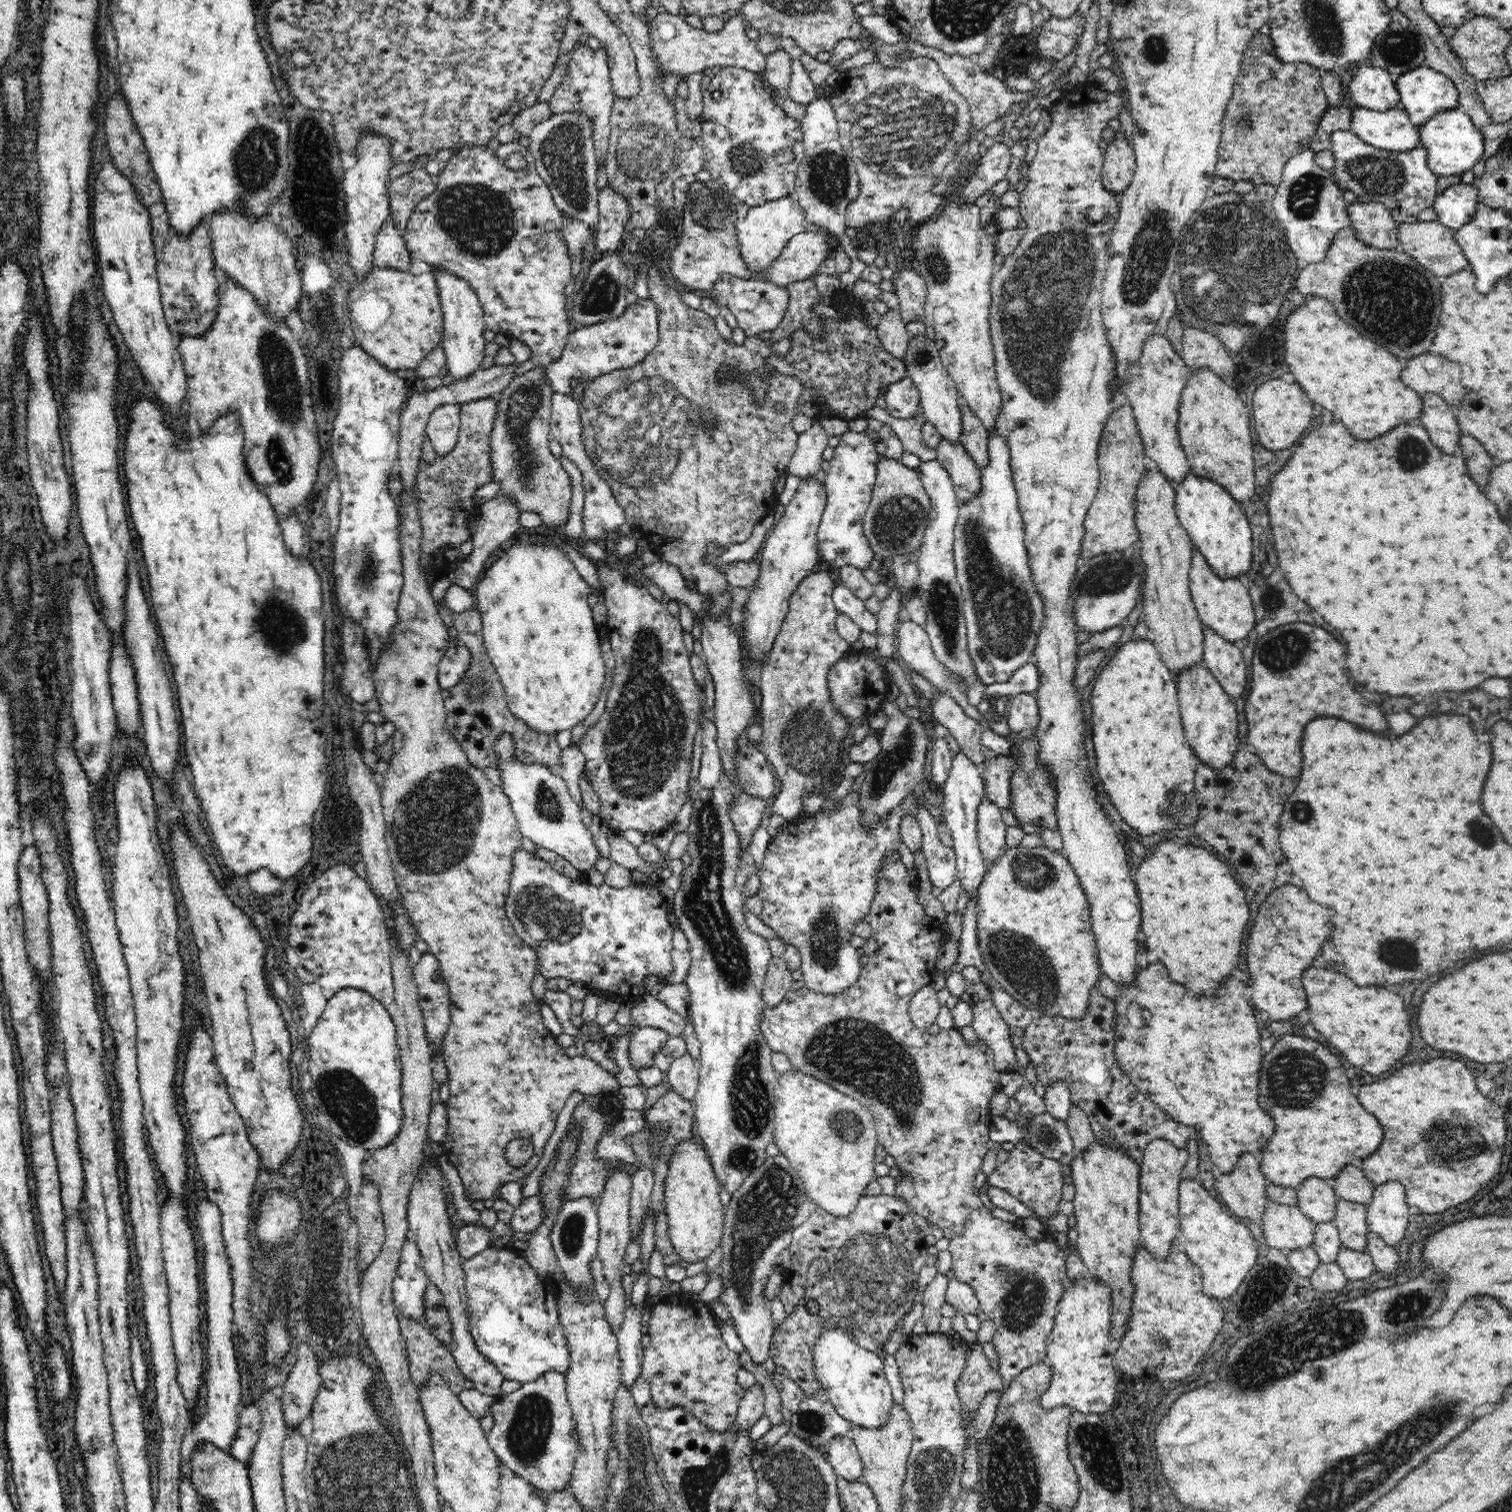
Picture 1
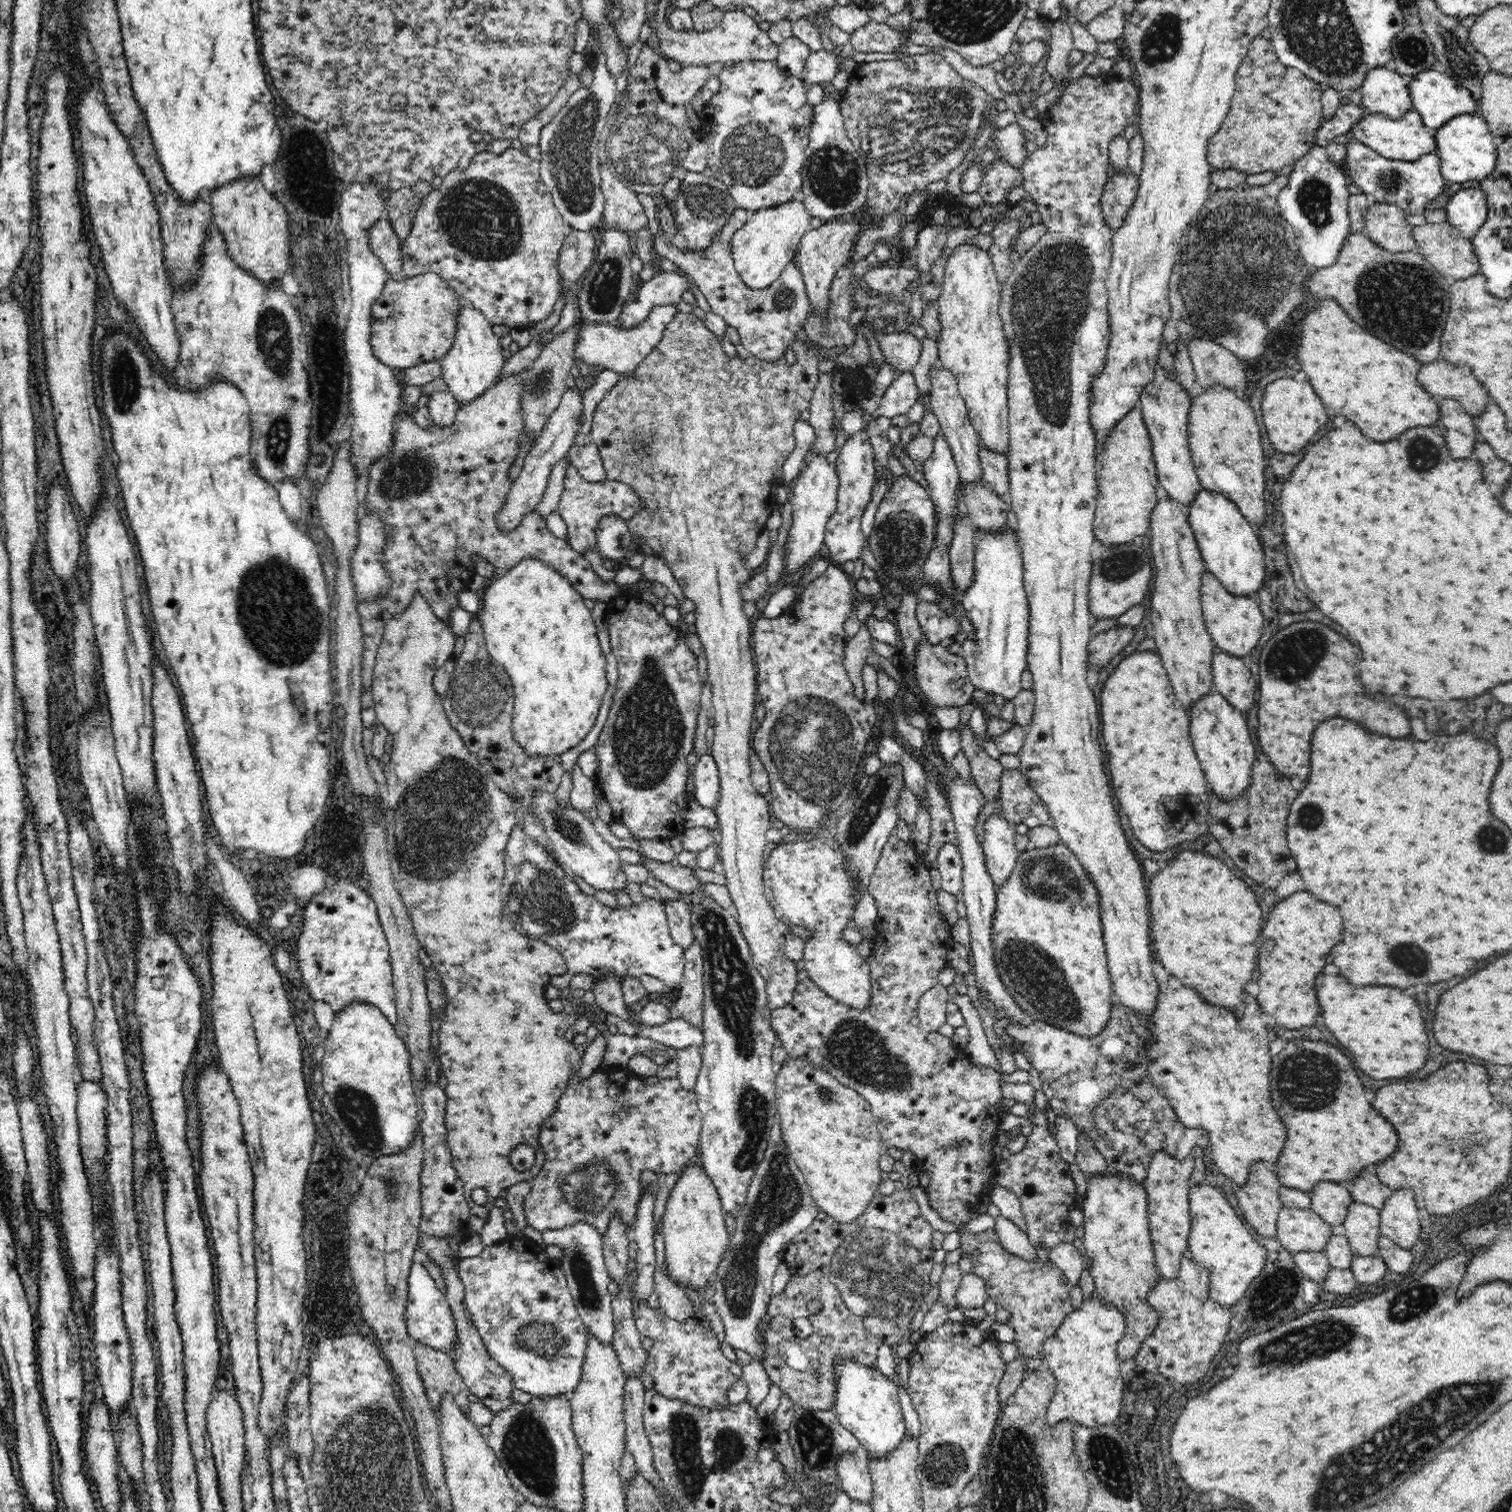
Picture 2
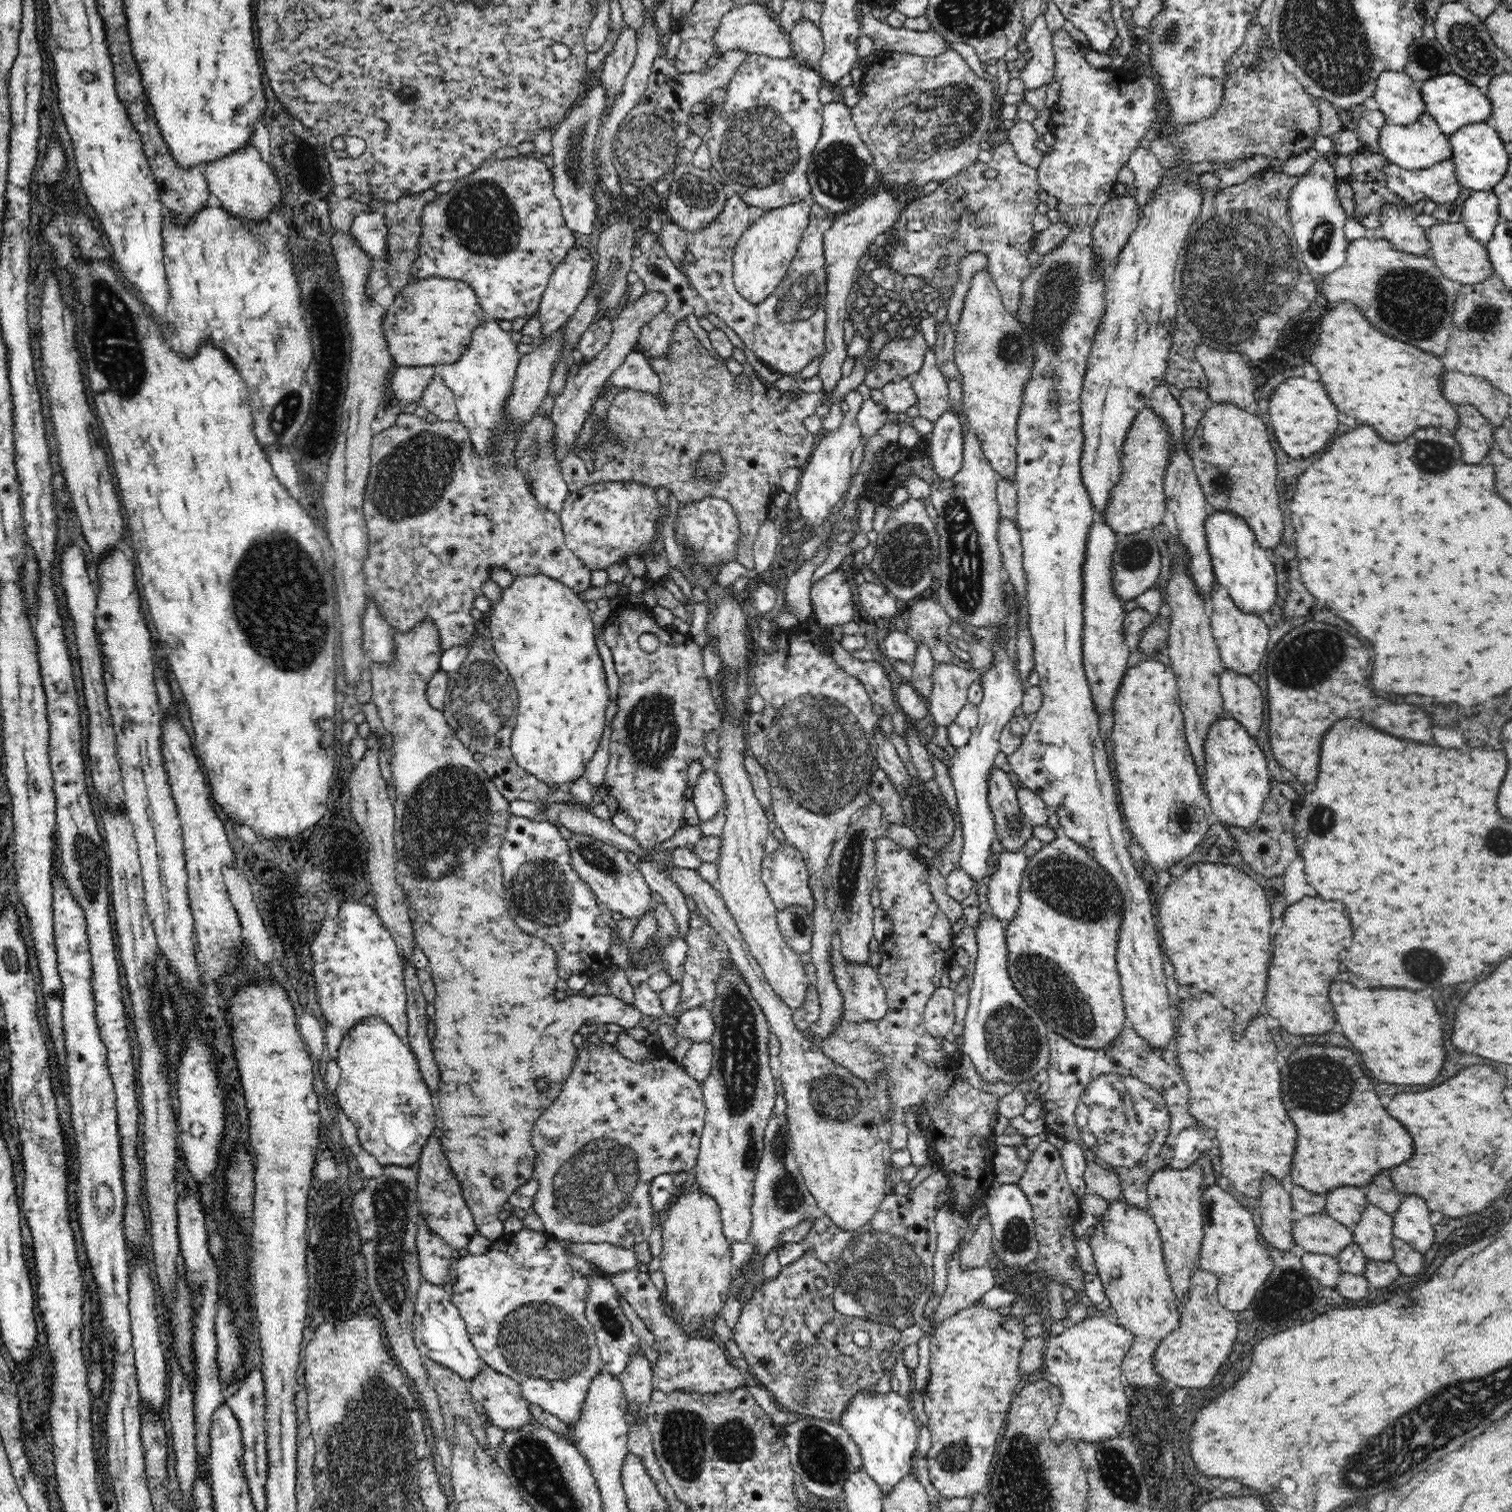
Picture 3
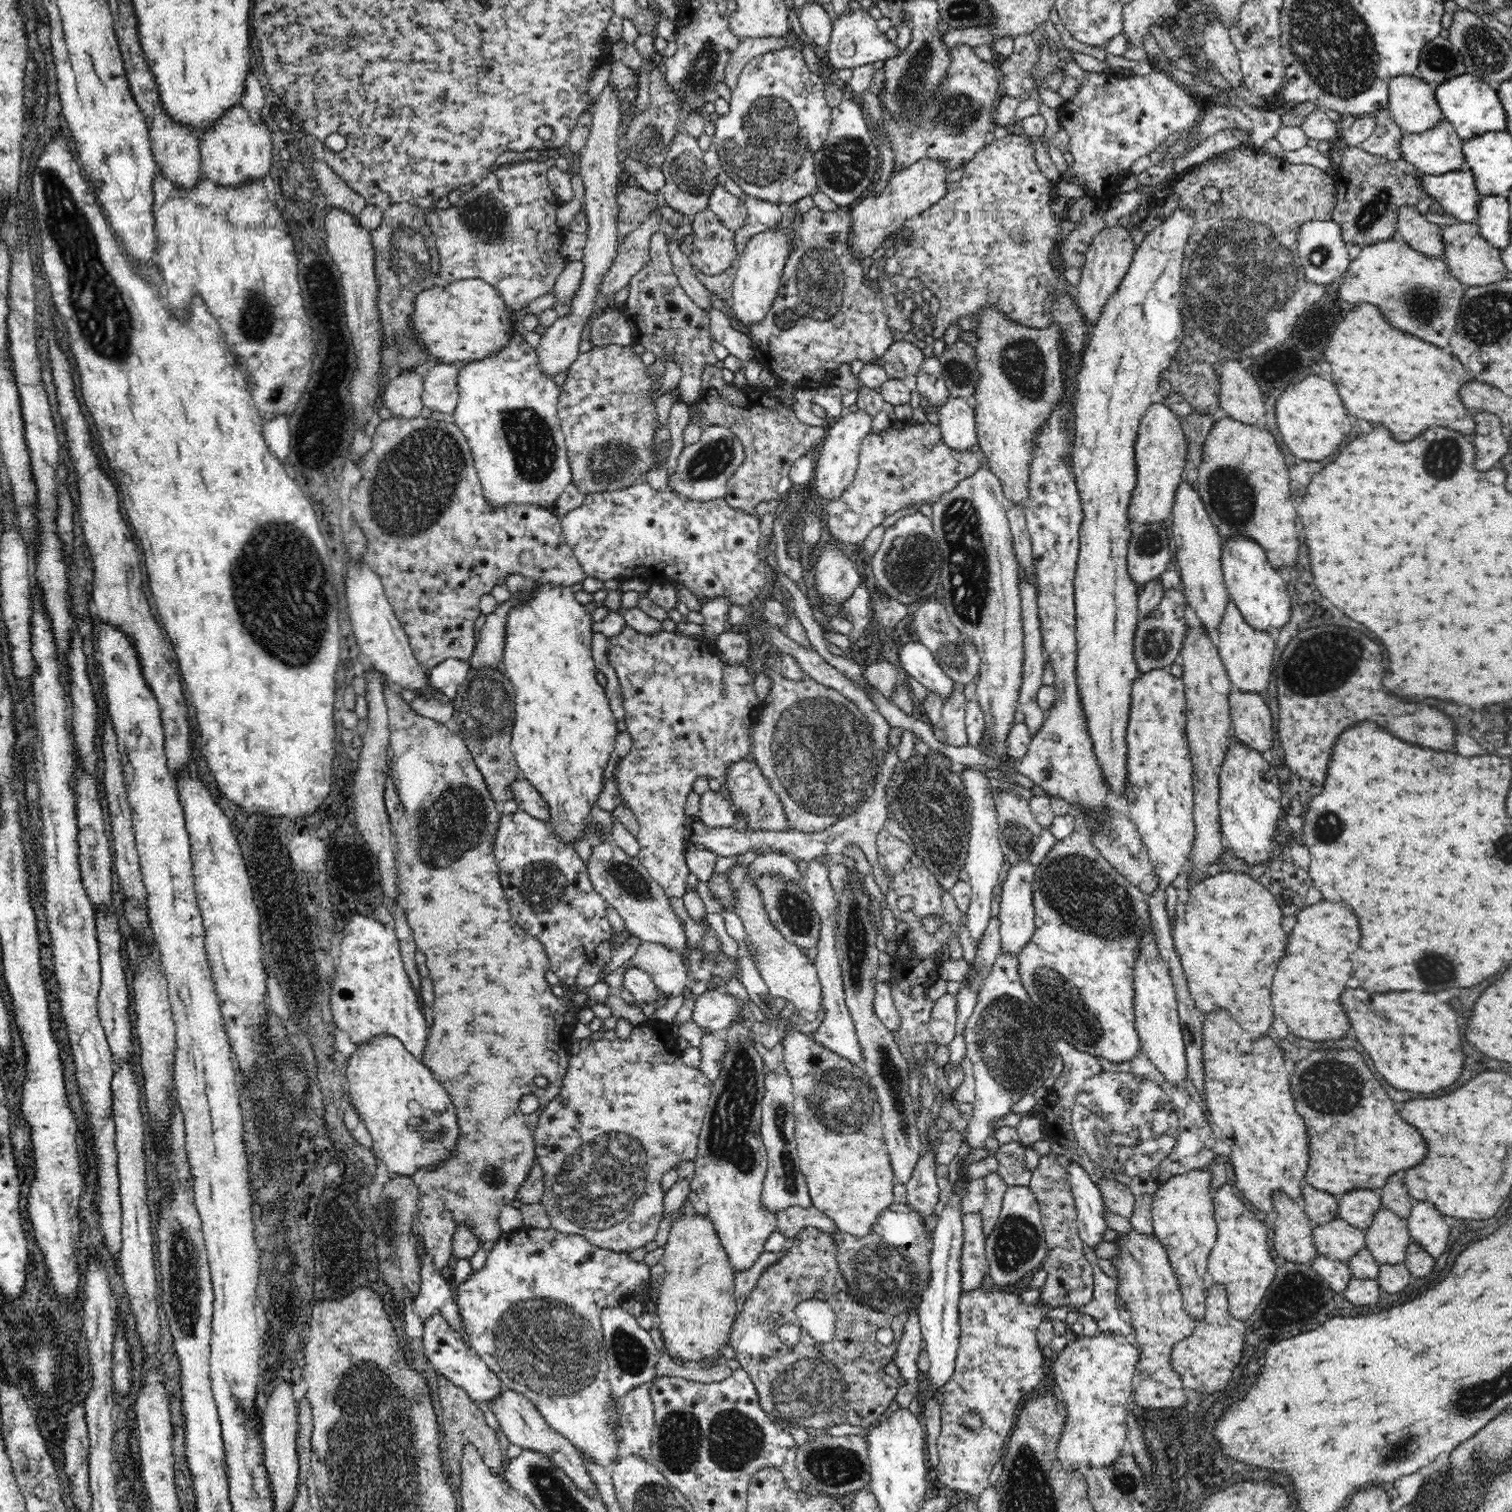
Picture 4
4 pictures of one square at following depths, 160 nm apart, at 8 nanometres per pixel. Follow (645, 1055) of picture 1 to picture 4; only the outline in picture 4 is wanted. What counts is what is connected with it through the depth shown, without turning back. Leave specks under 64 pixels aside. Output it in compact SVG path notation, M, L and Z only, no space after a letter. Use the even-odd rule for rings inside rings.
M708 989L698 995L691 1019L702 1029L719 1034L726 1026L734 1022L734 1014L742 1014L746 1004L730 993L720 989Z

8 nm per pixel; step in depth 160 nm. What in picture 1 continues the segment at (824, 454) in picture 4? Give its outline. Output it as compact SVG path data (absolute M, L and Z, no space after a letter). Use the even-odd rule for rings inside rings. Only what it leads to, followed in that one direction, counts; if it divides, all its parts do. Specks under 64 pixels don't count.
M806 477L801 480L801 484L790 503L785 506L785 513L781 519L768 531L770 536L765 539L764 548L760 549L762 558L758 578L755 579L752 592L748 592L750 600L746 605L746 616L744 616L744 630L746 630L746 644L750 648L750 660L760 660L764 652L772 650L774 639L781 629L781 622L784 620L789 609L789 600L800 581L810 573L812 568L822 566L818 550L818 526L826 508L826 490L824 484L814 477Z

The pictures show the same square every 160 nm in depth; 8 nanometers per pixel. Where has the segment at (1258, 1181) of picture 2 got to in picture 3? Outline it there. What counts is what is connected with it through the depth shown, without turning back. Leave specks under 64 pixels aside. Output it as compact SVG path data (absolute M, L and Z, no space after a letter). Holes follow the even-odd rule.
M1265 1175L1258 1200L1262 1219L1260 1236L1278 1250L1290 1250L1295 1246L1292 1230L1296 1217L1292 1210L1291 1194L1284 1190L1284 1186L1273 1175Z

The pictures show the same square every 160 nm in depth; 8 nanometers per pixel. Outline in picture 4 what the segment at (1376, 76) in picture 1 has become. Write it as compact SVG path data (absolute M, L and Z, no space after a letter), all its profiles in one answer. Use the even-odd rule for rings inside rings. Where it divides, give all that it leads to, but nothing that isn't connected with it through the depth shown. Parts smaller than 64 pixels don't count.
M1416 74L1390 78L1388 92L1387 108L1393 121L1401 126L1404 133L1418 134L1418 132L1428 130L1444 120L1442 111L1438 108L1438 101L1434 96L1434 87Z

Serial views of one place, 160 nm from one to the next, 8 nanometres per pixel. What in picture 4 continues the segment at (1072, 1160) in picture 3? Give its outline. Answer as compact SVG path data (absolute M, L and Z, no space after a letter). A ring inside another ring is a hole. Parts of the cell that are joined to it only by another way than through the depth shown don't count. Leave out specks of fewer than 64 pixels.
M1070 1162L1066 1168L1070 1188L1077 1210L1077 1226L1080 1239L1088 1248L1096 1248L1104 1241L1104 1233L1109 1230L1104 1219L1107 1207L1098 1185L1092 1181L1088 1172L1078 1163Z

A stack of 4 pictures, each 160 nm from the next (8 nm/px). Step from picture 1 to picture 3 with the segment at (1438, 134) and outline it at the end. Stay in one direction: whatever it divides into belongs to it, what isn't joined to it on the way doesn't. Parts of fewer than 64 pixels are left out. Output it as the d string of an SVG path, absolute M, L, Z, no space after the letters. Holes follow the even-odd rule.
M1472 122L1468 126L1460 126L1450 139L1450 160L1454 163L1454 176L1462 188L1471 191L1492 191L1492 188L1504 178L1508 166L1508 153L1505 142L1498 135L1490 122Z

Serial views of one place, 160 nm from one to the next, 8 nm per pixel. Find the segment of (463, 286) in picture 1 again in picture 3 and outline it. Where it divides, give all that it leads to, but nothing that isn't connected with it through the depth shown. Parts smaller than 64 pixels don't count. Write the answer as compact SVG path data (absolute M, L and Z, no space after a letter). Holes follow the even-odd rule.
M486 317L472 330L470 336L471 344L467 350L456 362L438 366L438 374L454 393L459 421L470 433L473 447L482 452L486 450L492 434L506 430L506 413L502 406L510 396L516 368L523 356L518 352L519 344L494 319Z

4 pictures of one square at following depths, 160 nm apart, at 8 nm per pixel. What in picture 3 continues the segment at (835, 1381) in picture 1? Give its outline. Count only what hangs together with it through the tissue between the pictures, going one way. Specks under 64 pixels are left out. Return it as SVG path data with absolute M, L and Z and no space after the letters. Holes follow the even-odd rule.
M860 1390L842 1412L840 1425L846 1428L858 1445L863 1468L873 1478L881 1491L888 1491L908 1471L913 1471L918 1442L918 1420L911 1400L891 1390L882 1396L877 1391Z

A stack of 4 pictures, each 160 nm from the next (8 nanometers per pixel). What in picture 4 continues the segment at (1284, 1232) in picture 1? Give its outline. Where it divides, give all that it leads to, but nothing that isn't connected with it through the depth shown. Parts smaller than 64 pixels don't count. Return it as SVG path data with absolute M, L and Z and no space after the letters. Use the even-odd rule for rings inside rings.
M1337 1217L1324 1225L1314 1224L1312 1238L1318 1254L1347 1262L1366 1248L1365 1232Z

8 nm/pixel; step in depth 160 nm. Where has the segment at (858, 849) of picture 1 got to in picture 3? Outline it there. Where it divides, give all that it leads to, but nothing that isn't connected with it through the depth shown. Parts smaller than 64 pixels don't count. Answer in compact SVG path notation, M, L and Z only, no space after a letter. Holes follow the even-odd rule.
M780 844L775 851L766 855L762 861L761 877L777 910L786 909L789 906L800 906L806 909L806 913L813 914L816 902L812 893L812 875L809 874L804 855L796 847ZM839 949L833 954L834 984L842 993L847 1014L866 1021L884 1018L887 1012L886 991L877 970L869 965L848 965Z

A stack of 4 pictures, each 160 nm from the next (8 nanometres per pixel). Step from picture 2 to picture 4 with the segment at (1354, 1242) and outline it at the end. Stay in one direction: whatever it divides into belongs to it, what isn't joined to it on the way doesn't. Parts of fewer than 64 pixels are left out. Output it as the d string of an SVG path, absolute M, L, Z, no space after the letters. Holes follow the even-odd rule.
M1382 1208L1374 1214L1370 1229L1365 1232L1366 1248L1379 1264L1402 1264L1410 1240L1406 1219Z

